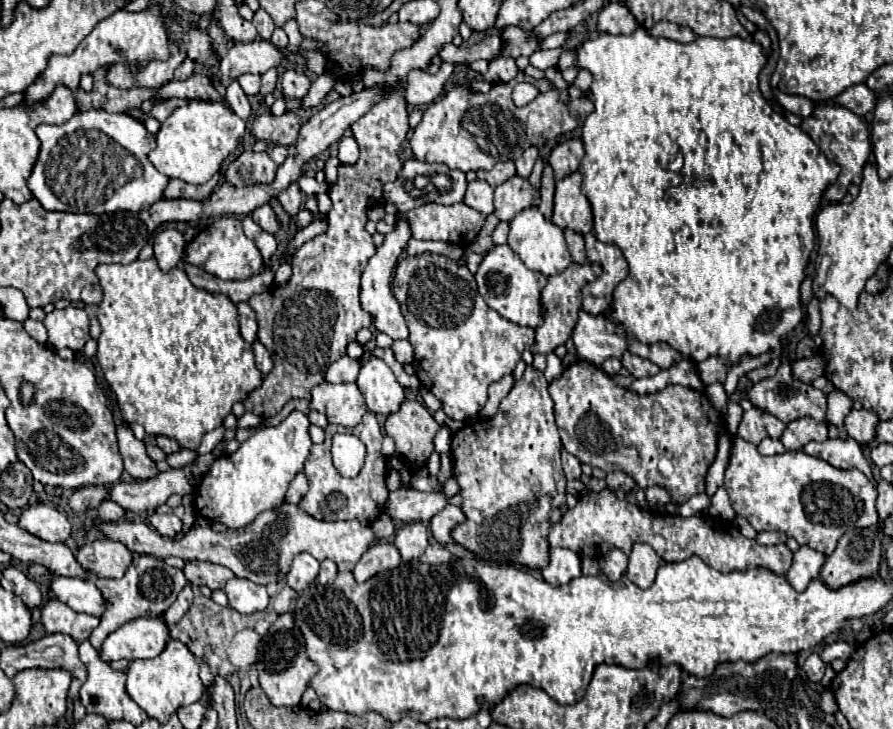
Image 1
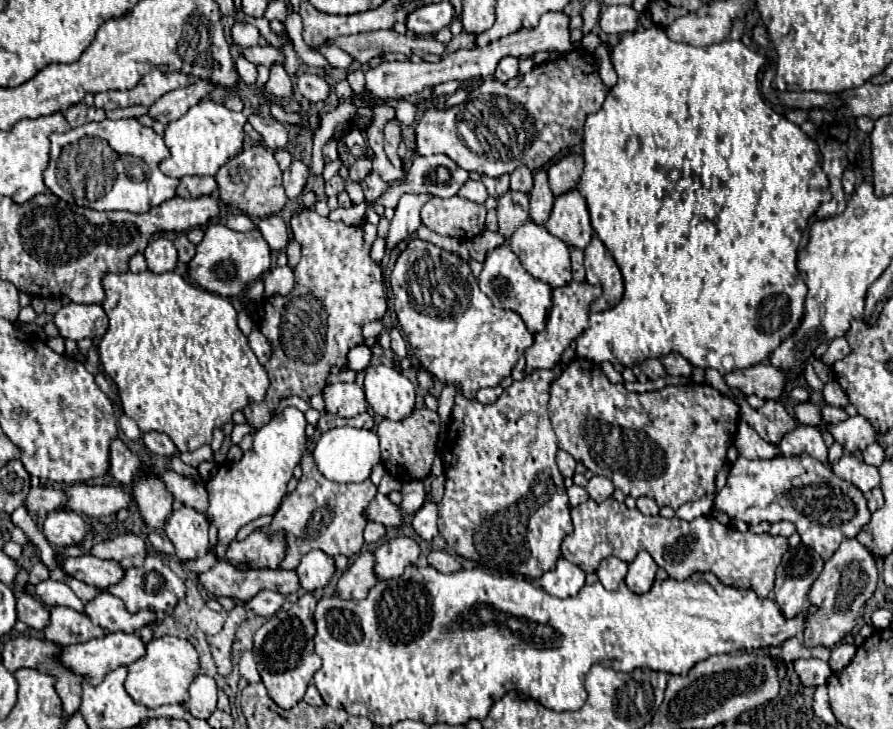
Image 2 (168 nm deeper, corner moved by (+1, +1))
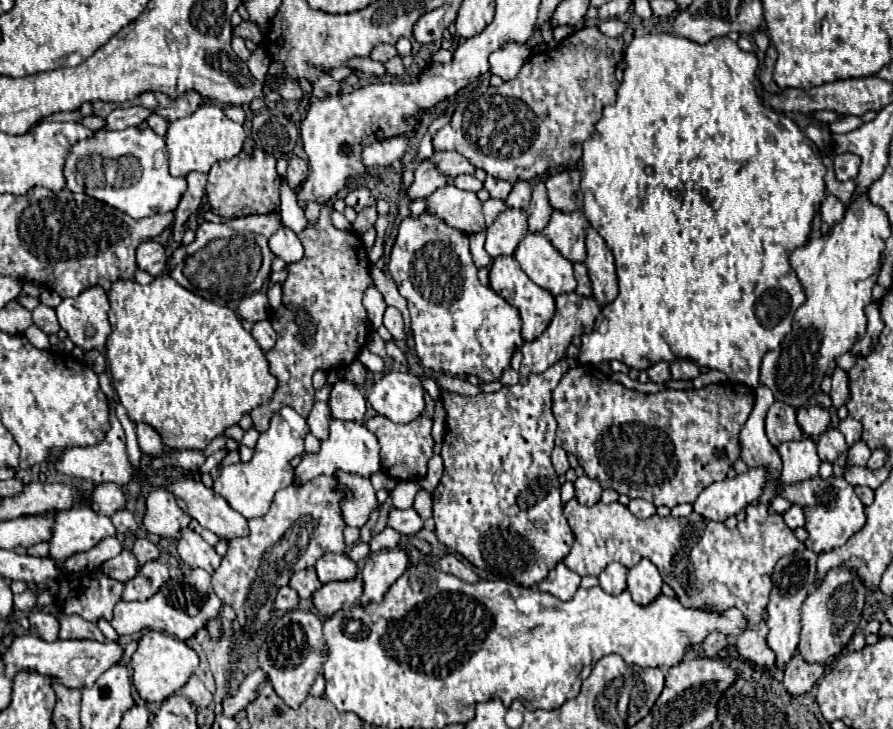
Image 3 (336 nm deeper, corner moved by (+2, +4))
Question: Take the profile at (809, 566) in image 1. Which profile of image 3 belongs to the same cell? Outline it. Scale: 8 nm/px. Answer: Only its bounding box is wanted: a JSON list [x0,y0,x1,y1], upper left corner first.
[767,550,817,668]

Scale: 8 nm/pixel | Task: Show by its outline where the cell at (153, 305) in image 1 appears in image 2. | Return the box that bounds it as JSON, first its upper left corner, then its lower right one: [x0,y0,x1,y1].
[100,269,270,453]

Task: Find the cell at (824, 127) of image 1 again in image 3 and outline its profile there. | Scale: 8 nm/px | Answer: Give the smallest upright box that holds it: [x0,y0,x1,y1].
[821,196,845,232]

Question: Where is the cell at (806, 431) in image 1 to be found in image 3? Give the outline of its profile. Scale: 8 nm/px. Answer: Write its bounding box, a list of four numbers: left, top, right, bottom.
[777,438,821,484]

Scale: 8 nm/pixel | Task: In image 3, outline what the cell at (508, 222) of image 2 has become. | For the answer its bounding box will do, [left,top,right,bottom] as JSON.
[485,208,527,258]

